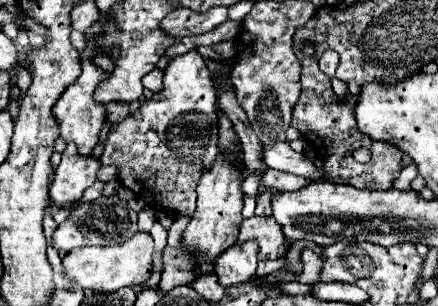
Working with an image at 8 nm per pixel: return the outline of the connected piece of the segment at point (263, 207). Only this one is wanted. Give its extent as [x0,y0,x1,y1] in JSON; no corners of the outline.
[255,188,277,218]

